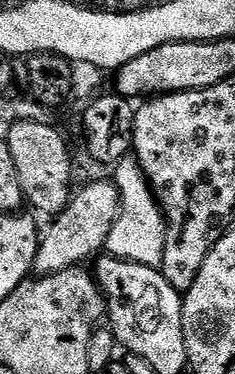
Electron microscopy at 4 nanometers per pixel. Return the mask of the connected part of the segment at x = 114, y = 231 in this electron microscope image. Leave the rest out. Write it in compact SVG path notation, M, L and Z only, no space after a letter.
M130 155L122 159L115 166L115 173L115 184L121 193L121 211L119 219L115 221L115 227L111 229L107 246L108 256L154 267L160 266L165 250L167 226L165 214L161 212L157 198L153 195L153 188L145 178L136 156Z

